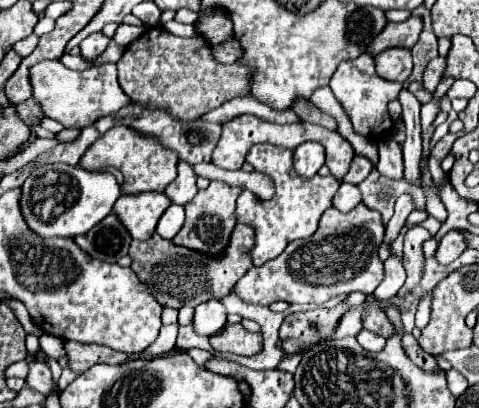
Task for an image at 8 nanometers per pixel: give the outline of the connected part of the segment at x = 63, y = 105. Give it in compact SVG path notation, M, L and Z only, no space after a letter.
M59 60L39 62L31 70L33 96L41 102L45 114L65 128L85 128L91 126L97 118L117 112L125 102L129 102L127 94L121 90L117 82L117 66L115 64L99 64L87 68L83 72L75 72L65 68Z

